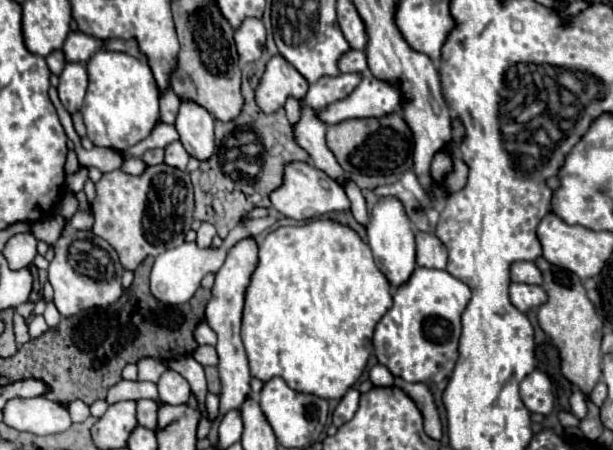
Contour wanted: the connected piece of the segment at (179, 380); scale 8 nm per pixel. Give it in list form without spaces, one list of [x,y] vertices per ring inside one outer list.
[[[166,370],[158,380],[160,400],[166,404],[184,404],[190,398],[190,384],[174,370]]]

